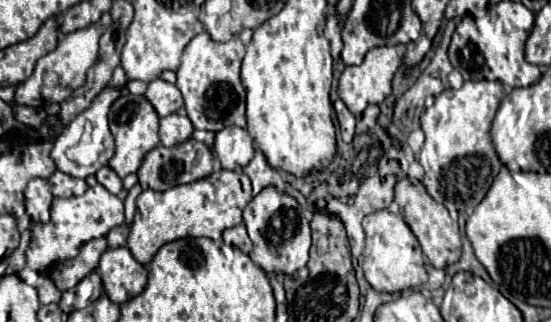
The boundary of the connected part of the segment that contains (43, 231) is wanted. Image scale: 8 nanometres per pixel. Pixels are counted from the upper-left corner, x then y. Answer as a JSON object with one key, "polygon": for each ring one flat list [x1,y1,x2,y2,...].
{"polygon":[[100,184,88,188,82,196,54,198,50,222,30,224,30,244,26,248,26,262,30,270,38,274,46,274,54,264,74,258,78,254,78,248,82,248,82,244,106,236,114,226,120,224,124,224,124,204,120,202,118,196,110,194]]}

